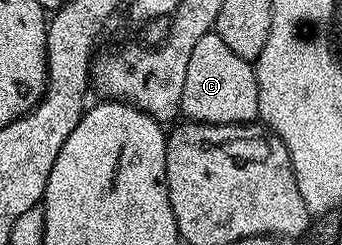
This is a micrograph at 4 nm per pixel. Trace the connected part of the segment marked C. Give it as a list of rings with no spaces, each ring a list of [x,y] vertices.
[[[216,30],[203,34],[203,38],[195,42],[195,51],[187,62],[182,113],[199,124],[251,124],[258,119],[258,106],[259,90],[254,65],[229,49]]]

